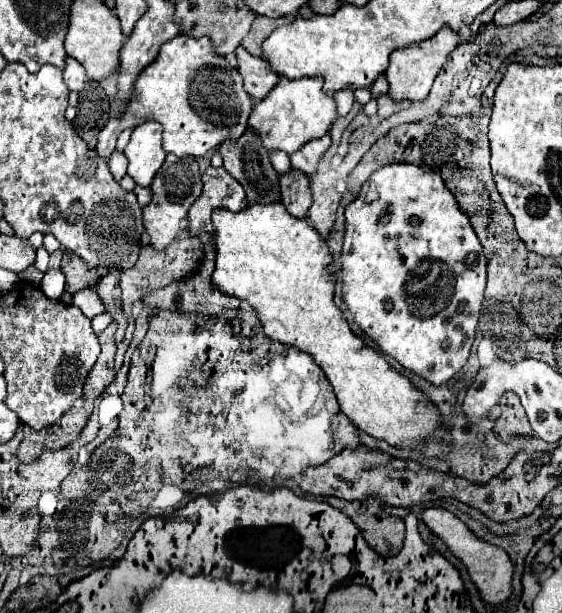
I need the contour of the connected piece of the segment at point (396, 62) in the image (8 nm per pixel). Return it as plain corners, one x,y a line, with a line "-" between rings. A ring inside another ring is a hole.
443,26
433,38
425,40
425,42
419,42
419,44
413,44
405,50
397,50
389,56
389,68
387,68
387,78
389,78
389,96
393,100
403,100
403,98
409,98
409,100
425,100
425,96
429,94
431,86
433,86
433,80
437,78
437,72
439,68
445,64
449,52
453,52
453,48
459,44
459,34
453,32
449,26

